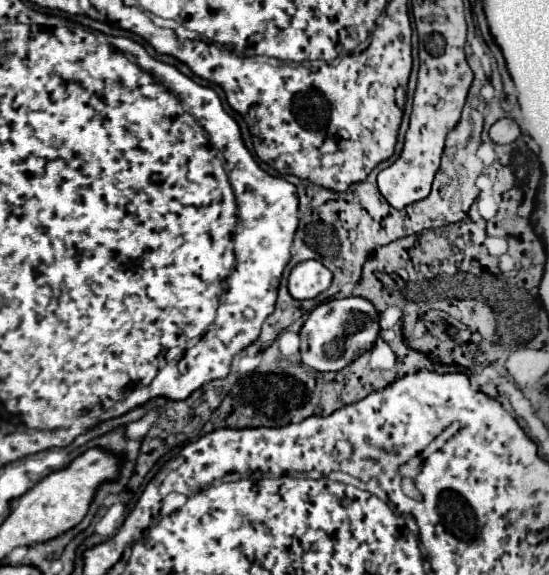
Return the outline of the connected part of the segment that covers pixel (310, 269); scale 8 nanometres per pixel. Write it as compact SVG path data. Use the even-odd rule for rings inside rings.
M302 261L292 269L288 277L290 295L298 301L314 299L318 293L326 291L330 283L332 271L326 269L320 261Z

